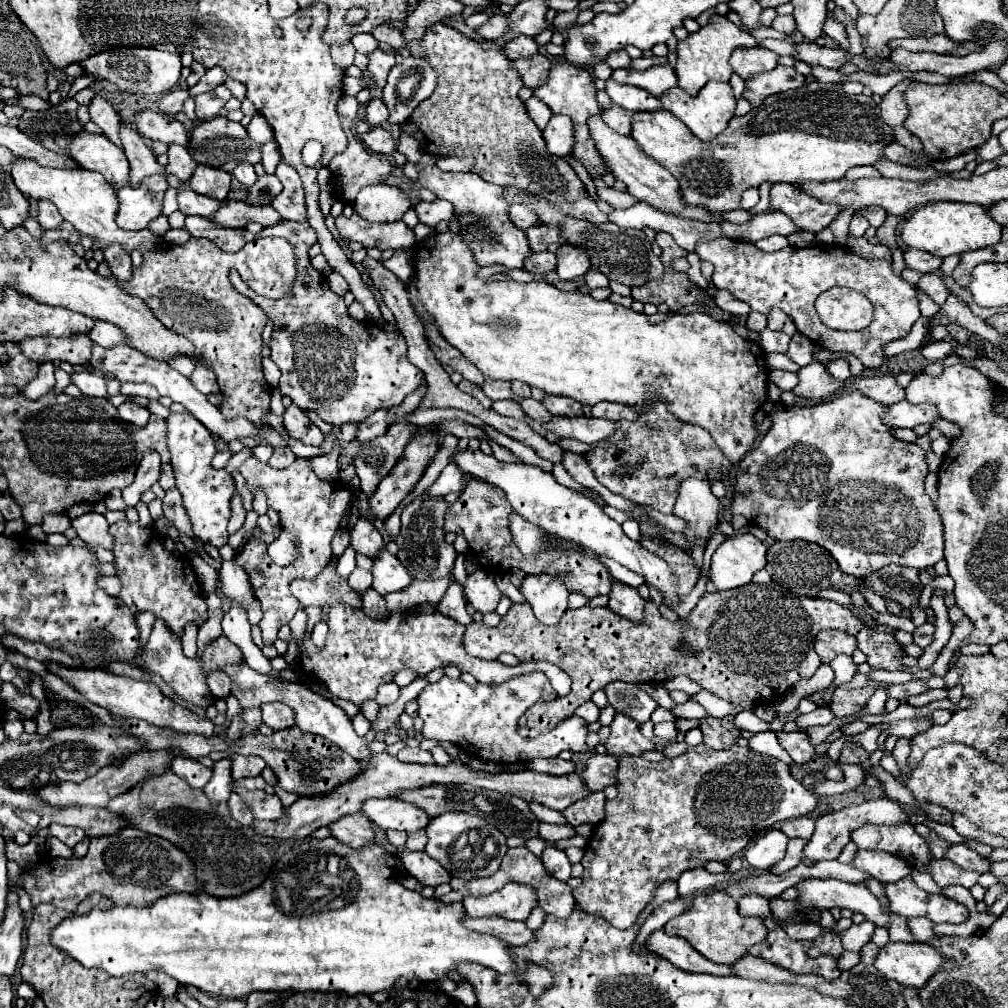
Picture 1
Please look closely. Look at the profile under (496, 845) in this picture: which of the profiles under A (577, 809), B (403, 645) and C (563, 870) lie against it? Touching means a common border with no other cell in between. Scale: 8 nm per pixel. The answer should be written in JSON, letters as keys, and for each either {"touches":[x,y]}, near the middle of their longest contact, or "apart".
{"A":"apart","B":"apart","C":"apart"}

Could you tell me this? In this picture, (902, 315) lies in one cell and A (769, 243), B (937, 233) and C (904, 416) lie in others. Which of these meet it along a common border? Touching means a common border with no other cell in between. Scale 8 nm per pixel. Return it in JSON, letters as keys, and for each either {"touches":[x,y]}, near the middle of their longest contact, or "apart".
{"A":{"touches":[768,251]},"B":"apart","C":"apart"}

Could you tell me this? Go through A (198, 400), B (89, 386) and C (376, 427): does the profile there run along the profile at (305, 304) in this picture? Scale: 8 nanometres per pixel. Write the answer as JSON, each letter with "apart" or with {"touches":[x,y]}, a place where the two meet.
{"A":"apart","B":"apart","C":{"touches":[374,411]}}

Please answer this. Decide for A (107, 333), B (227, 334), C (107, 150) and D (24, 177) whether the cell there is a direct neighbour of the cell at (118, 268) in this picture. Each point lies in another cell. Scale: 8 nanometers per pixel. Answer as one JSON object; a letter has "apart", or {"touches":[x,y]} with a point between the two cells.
{"A":"apart","B":{"touches":[122,279]},"C":"apart","D":{"touches":[120,244]}}

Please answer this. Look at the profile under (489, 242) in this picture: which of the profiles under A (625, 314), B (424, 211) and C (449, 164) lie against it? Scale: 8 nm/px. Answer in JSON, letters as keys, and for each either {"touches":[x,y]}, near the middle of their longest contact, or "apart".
{"A":{"touches":[470,249]},"B":{"touches":[447,201]},"C":{"touches":[449,171]}}

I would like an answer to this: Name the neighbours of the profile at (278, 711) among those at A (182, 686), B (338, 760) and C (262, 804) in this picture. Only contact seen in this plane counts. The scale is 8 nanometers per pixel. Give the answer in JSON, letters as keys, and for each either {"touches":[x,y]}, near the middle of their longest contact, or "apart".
{"A":"apart","B":{"touches":[285,728]},"C":"apart"}

